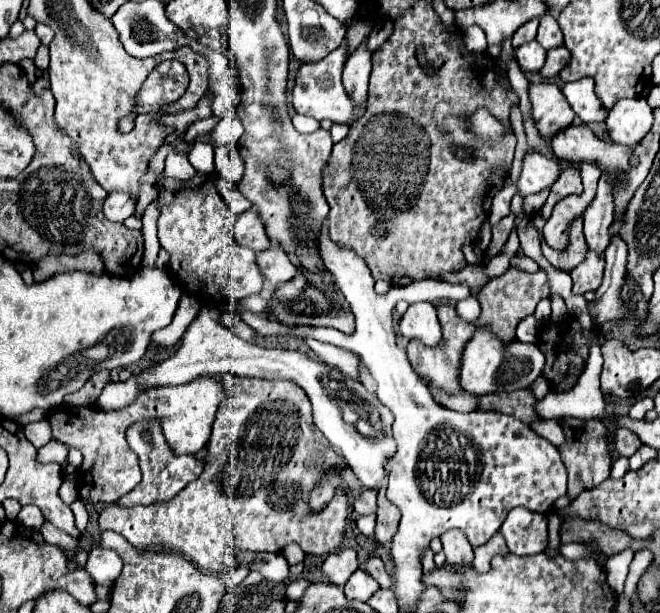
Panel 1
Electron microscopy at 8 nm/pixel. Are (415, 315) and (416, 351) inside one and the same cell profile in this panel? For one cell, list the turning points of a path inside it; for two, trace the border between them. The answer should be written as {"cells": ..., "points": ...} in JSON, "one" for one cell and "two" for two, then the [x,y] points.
{"cells":"two","points":[[406,342],[418,339],[421,343],[428,346],[438,345],[438,342],[442,339],[442,333],[435,305]]}

